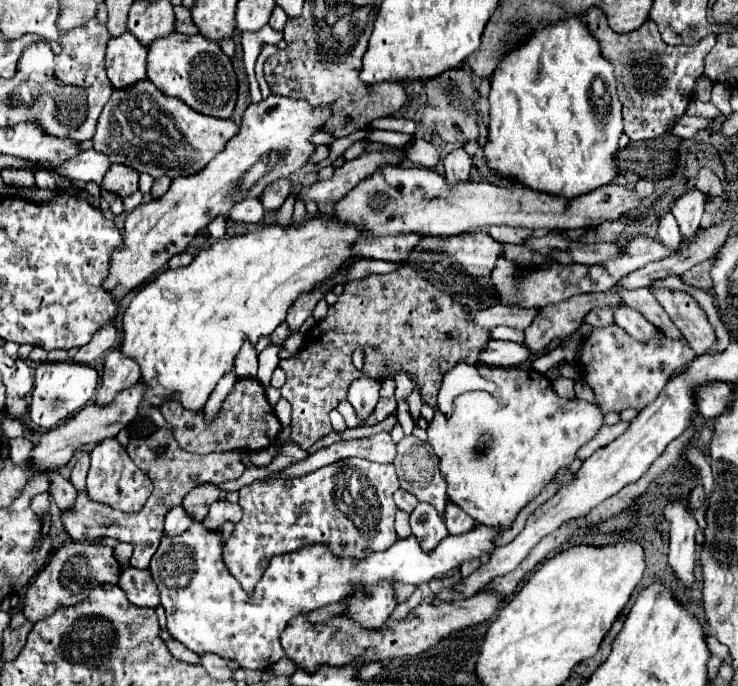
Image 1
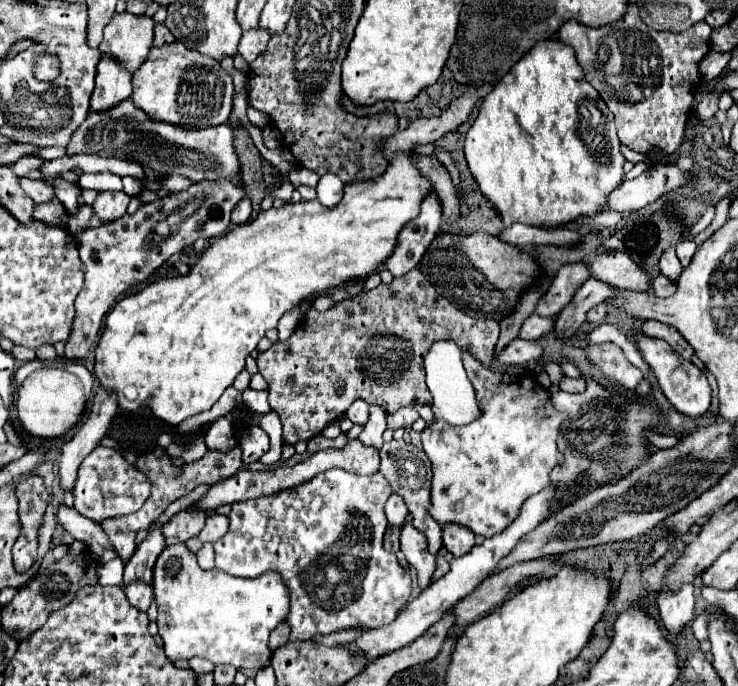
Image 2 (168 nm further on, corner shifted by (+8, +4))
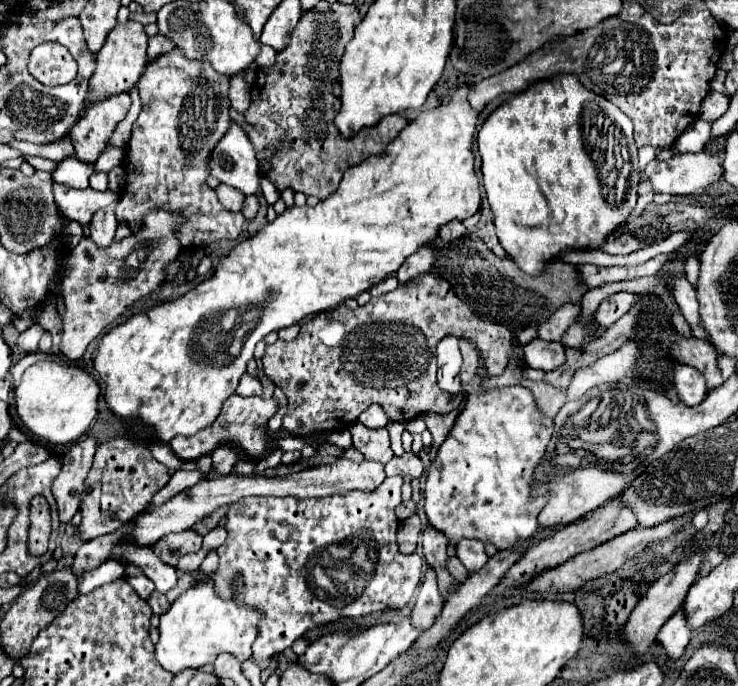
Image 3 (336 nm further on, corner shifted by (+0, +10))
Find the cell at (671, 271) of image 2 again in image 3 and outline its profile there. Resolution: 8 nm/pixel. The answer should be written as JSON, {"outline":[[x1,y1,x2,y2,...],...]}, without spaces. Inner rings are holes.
{"outline":[[679,272,675,274,673,278,673,296,681,308,681,314,685,316,687,324,691,326,691,332,695,338,699,340,705,340,711,344,711,338,707,336,705,328,701,326,701,316,699,316,699,302,697,302,697,296,695,296,695,290,691,288,691,284,687,282,685,278,685,272]]}

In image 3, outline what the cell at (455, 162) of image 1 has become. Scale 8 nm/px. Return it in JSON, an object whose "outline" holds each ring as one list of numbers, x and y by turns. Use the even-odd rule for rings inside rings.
{"outline":[[421,248,419,252,415,252,415,256,409,256,397,272,399,284,407,284,409,280,415,280,417,276,427,274,431,270,431,260,433,258,435,256,433,256,431,248]]}

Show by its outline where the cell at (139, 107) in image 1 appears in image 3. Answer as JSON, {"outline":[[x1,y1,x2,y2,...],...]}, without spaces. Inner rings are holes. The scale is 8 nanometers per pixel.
{"outline":[[231,124,223,140,215,146,209,170,211,176,241,190,245,196,257,194,259,190,259,164,255,160,255,150,237,124]]}

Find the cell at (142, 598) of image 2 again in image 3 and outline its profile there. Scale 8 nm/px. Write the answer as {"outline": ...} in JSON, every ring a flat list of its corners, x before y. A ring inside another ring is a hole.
{"outline":[[153,592,151,598,149,598,149,606,151,606,153,614,159,614,159,616,161,616,161,614,165,614,165,612,169,610,169,600,167,600,165,594]]}

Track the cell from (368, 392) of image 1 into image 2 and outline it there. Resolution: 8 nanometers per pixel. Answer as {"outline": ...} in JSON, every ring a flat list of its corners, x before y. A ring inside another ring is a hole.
{"outline":[[363,398,353,400,353,404,349,406,347,414,345,414,353,424,365,424,369,418,369,404]]}

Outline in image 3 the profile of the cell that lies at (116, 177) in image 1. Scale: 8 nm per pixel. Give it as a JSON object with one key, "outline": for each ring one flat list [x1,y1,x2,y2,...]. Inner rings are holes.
{"outline":[[113,208,95,212,89,228,91,228,89,236,97,244,97,248,107,248,113,242,113,236,115,236,115,230,117,230]]}

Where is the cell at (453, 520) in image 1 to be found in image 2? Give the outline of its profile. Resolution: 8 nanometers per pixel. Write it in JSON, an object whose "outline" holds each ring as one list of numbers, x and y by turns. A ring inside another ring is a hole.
{"outline":[[445,524,443,526,443,544,453,556,467,554,475,544,475,534,467,530,467,526]]}

